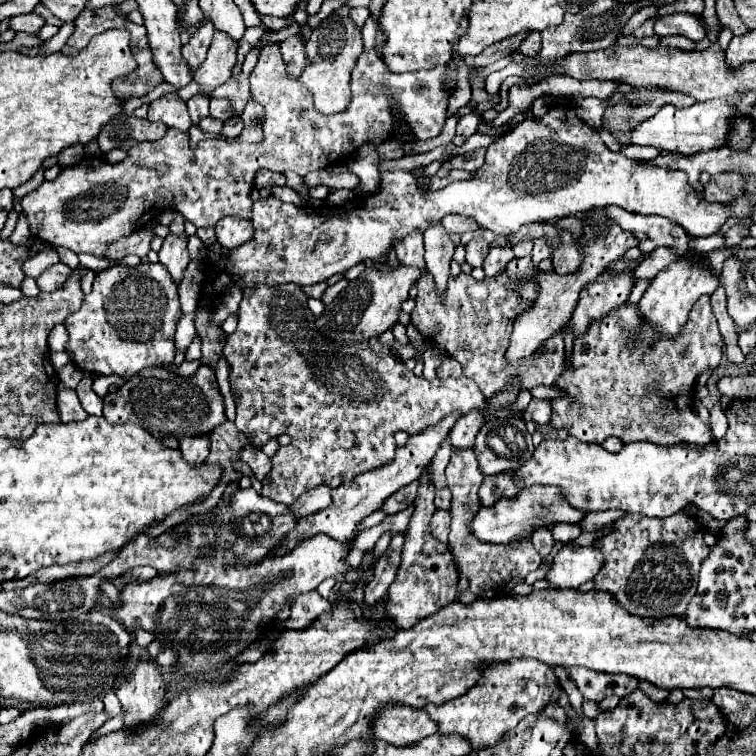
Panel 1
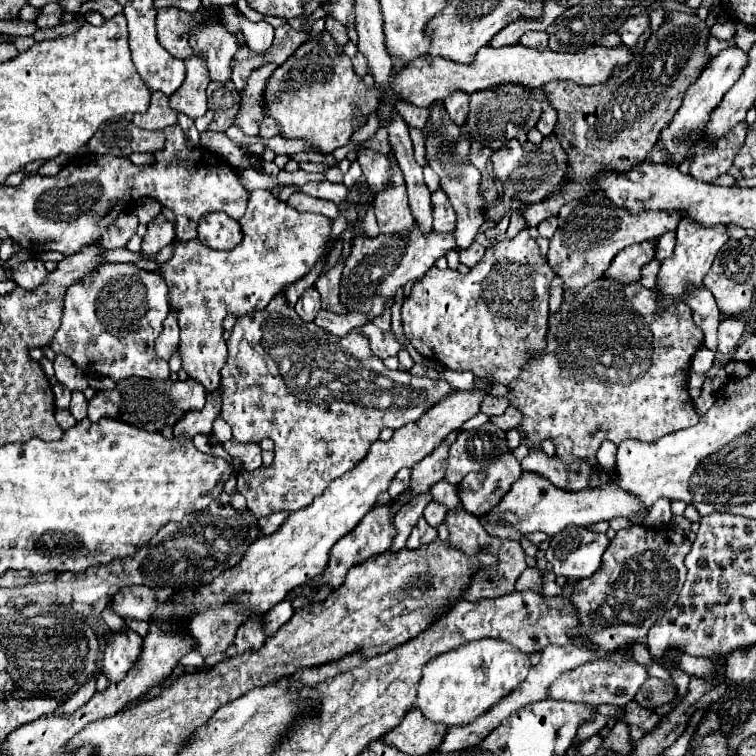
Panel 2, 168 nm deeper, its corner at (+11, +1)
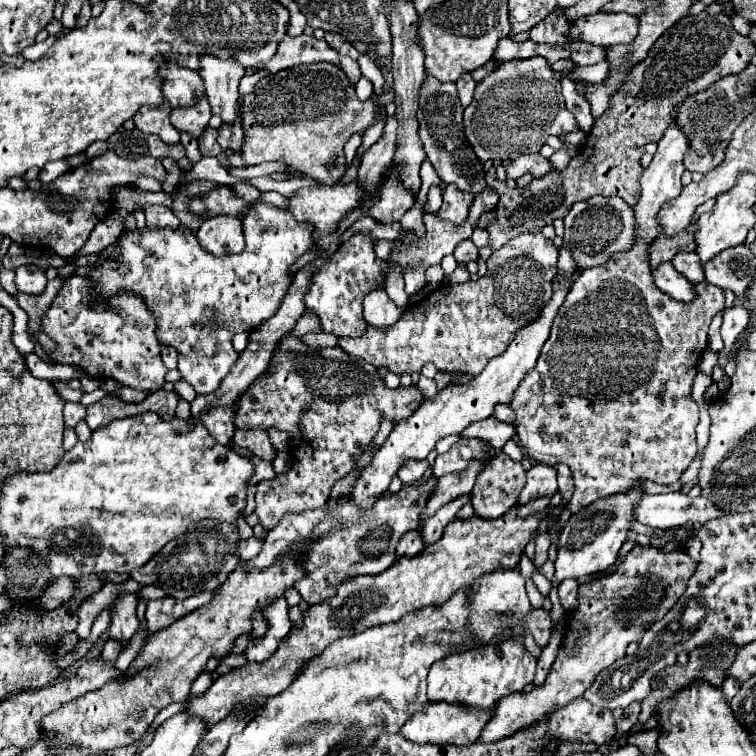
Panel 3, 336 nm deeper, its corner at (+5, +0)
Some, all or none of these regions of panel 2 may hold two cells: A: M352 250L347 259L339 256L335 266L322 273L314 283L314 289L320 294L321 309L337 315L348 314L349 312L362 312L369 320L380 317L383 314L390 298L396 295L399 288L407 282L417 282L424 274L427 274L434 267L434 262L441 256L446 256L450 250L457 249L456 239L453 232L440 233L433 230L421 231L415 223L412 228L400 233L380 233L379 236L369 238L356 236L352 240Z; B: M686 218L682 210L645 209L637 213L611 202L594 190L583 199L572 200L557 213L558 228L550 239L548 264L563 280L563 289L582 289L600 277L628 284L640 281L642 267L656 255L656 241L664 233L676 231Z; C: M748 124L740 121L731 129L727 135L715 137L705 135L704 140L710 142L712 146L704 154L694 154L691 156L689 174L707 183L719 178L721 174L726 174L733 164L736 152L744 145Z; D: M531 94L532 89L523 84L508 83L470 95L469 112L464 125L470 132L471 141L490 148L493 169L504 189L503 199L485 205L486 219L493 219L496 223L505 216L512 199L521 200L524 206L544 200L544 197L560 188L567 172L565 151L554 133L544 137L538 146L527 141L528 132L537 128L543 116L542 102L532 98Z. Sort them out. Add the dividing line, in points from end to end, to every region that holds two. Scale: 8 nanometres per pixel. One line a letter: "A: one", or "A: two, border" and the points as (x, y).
A: two, border (347, 259), (340, 274), (339, 298), (349, 311)
B: two, border (656, 239), (631, 243), (624, 247), (609, 263), (604, 275)
C: one
D: two, border (526, 142), (510, 139), (492, 152)

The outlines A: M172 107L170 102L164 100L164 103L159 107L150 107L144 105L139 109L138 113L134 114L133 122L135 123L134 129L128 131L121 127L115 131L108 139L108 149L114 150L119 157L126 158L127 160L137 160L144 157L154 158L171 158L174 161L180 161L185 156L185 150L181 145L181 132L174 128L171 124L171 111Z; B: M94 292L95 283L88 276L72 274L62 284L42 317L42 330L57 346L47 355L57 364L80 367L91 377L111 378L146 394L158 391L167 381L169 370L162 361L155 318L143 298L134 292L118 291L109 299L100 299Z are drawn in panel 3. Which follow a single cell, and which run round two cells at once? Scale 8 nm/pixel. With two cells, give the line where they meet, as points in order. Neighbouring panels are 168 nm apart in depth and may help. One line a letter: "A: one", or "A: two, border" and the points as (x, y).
A: two, border (136, 128), (159, 136), (169, 144), (178, 143)
B: one

